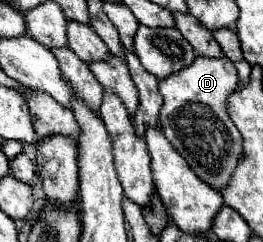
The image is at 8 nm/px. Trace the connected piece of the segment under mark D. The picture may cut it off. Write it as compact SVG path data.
M198 56L190 68L166 76L158 82L158 90L164 98L160 110L160 128L188 166L198 174L200 180L220 190L228 184L238 158L242 154L240 132L226 112L226 96L238 88L238 72L234 64L222 58Z

